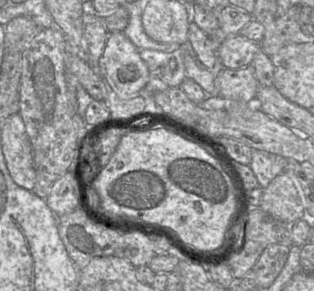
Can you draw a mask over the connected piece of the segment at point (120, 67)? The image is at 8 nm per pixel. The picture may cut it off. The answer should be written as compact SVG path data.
M123 32L108 34L98 71L111 91L122 100L139 96L150 79L139 50Z

